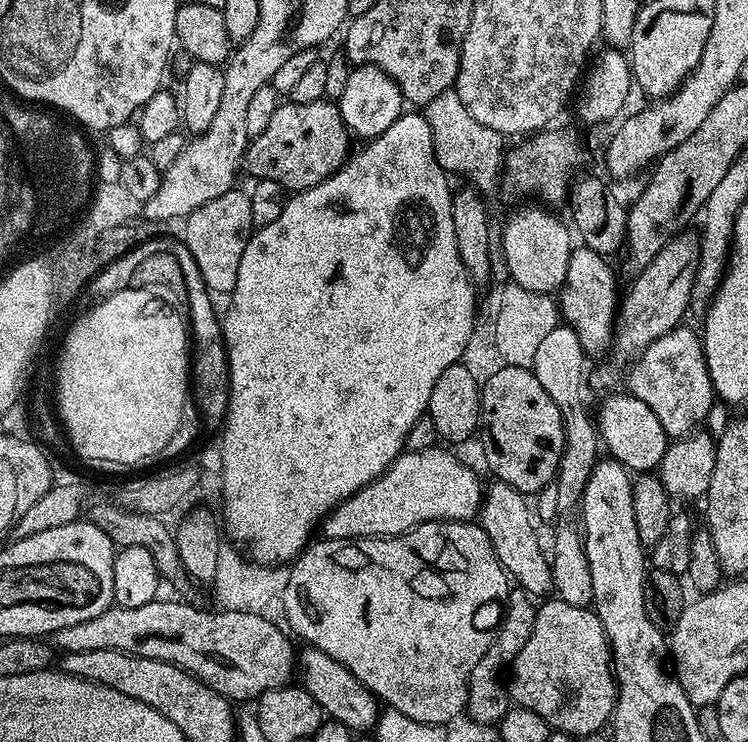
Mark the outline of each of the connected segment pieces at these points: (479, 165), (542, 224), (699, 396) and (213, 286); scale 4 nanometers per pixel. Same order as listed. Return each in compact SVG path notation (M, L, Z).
M454 88L443 91L424 106L427 125L434 138L435 160L449 174L471 174L481 195L490 196L499 189L506 155L506 138L500 132L483 126L467 110Z
M533 204L516 209L502 232L502 252L511 281L528 290L553 293L563 287L574 241L571 229L562 224L547 207Z
M687 326L662 334L627 369L627 391L634 398L646 402L669 438L689 435L701 427L712 408L714 393L710 370L704 357L704 341L699 331L691 332Z
M236 186L226 194L206 202L206 206L198 206L198 210L188 215L182 244L190 250L194 262L198 262L198 270L202 270L202 278L209 292L231 293L234 290L238 282L238 266L242 262L242 253L245 252L253 231L250 195L247 191L239 192L239 187Z

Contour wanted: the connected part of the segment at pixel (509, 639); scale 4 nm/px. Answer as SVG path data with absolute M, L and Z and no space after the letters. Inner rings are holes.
M516 586L509 591L508 603L504 606L504 618L496 629L494 642L490 642L490 650L482 654L478 666L474 666L474 674L470 674L468 683L468 706L466 716L476 724L499 725L501 718L508 713L510 697L506 683L506 669L514 658L518 658L518 650L526 646L530 634L534 630L534 618L537 605L533 597L529 596L523 588Z

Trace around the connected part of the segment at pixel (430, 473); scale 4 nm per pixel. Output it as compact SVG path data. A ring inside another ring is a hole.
M437 446L430 450L417 452L403 451L390 467L377 480L358 490L332 509L322 521L323 535L330 540L354 540L357 538L383 538L400 536L411 528L431 520L467 520L471 521L480 511L482 483L476 472L468 464L463 464L447 447Z

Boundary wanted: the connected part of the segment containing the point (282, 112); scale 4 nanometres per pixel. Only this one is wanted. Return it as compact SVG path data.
M333 101L294 104L284 102L274 110L266 130L250 140L243 167L252 178L278 182L289 193L305 192L330 178L349 159L350 133Z

